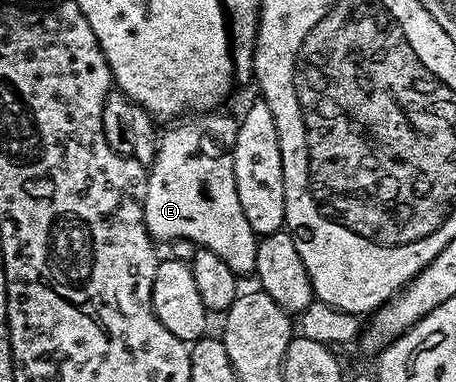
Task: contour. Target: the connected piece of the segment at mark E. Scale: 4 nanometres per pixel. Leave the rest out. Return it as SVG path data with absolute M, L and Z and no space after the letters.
M193 112L174 121L169 130L160 135L157 155L148 167L147 200L145 201L145 223L149 235L158 243L168 244L175 238L191 240L199 248L215 252L227 268L239 276L252 275L257 268L257 243L259 236L251 228L247 216L243 216L243 204L239 204L239 192L235 184L233 149L237 139L236 117L217 112Z

